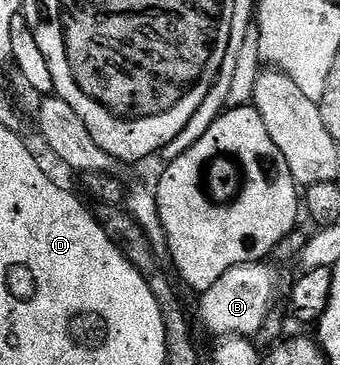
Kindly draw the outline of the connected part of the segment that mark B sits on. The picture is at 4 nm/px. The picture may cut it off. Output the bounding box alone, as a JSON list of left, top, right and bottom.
[200,263,277,338]

